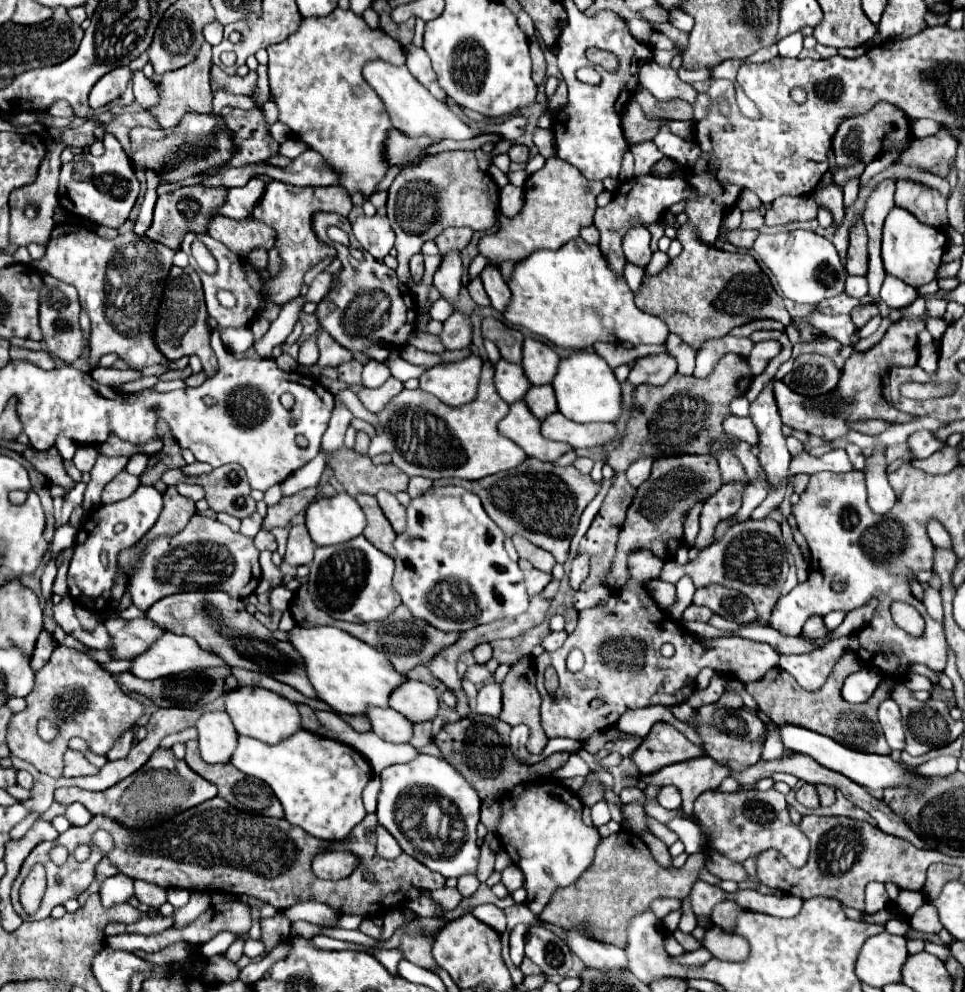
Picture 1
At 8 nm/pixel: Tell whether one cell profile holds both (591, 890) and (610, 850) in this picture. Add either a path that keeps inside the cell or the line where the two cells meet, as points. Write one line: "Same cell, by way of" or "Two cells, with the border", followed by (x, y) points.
Same cell, by way of (598, 869)

